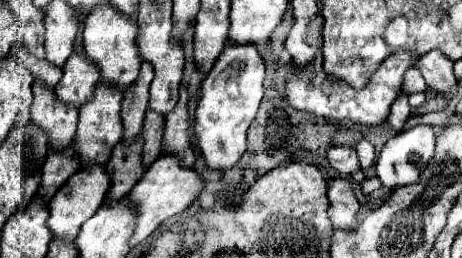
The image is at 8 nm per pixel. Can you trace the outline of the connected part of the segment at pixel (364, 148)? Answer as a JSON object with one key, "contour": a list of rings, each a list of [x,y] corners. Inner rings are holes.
{"contour":[[[361,138],[361,140],[357,142],[357,158],[359,158],[359,164],[361,164],[363,170],[373,164],[375,152],[373,152],[373,144],[371,144],[367,138]]]}

